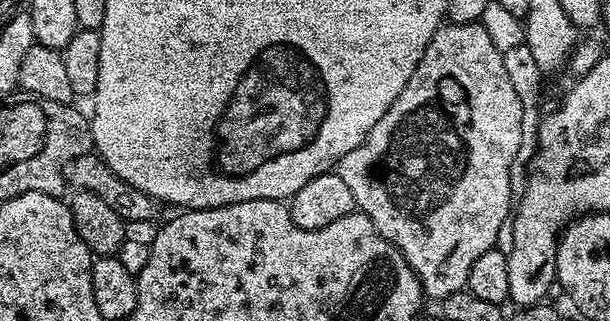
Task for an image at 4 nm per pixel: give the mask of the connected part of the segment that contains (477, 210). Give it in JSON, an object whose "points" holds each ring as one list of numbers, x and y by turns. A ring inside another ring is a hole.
{"points":[[461,22,459,24,444,23,439,26,439,30,433,35,433,39,429,43,429,47,425,47,425,55,421,55,421,63,417,63,417,71,413,71,413,75,409,75,409,83,405,83,405,91,401,91,401,95,397,95,397,99,393,99,393,107,389,107,389,111,385,111,385,115,381,115,381,119,369,131,369,135,363,142,353,151,349,151,349,155,345,155,339,160,337,172,341,175,341,179,345,179,345,184,349,186,349,191,353,191,353,199,355,200,358,212,364,213,369,219,373,219,373,227,377,227,377,231,389,243,393,243,401,251,401,255,409,263,409,267,419,276,419,281,423,284,423,292,428,298,436,297,442,299,453,293,458,293,466,286,469,279,469,271,473,268,473,263,480,255,485,255,485,251,496,248,498,232,501,225,508,221,513,213,513,194,510,187,510,168,513,159,516,158,518,148,522,143,522,103,514,91,513,85,509,81,508,72,505,71,505,63,503,62,503,54,494,46,493,39,489,37,489,31,486,30,482,23]]}

